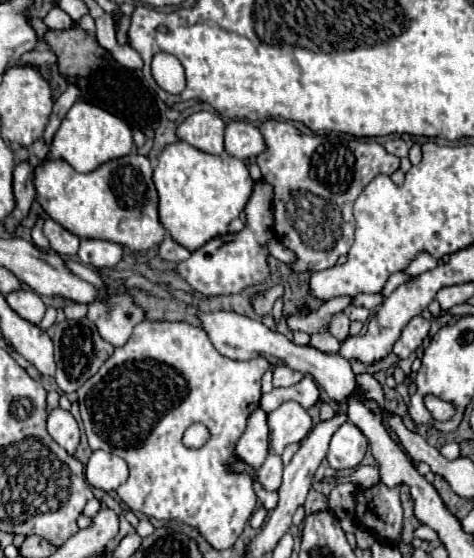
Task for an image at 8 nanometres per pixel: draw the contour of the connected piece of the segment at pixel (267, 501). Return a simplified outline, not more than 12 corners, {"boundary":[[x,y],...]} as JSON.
{"boundary":[[257,481],[255,493],[269,511],[277,507],[279,495],[261,489]]}

